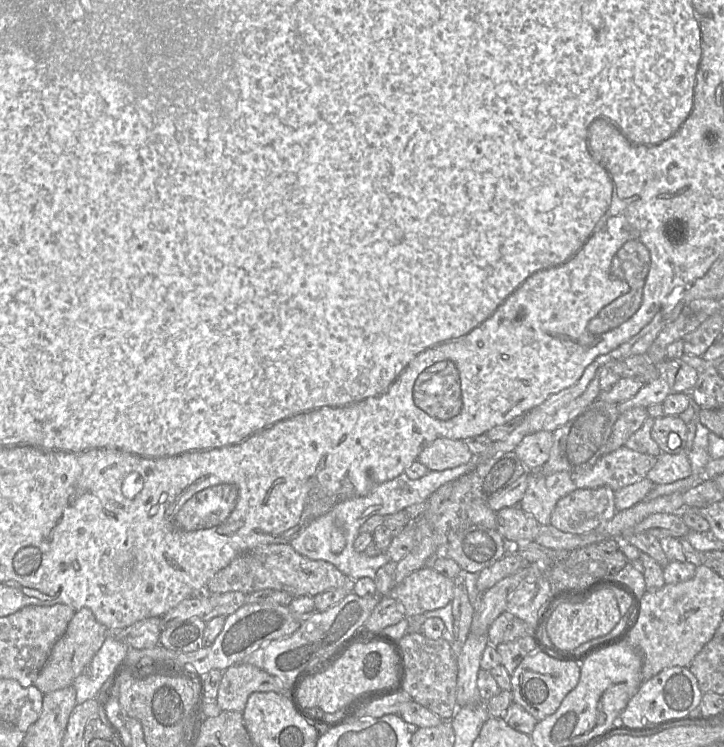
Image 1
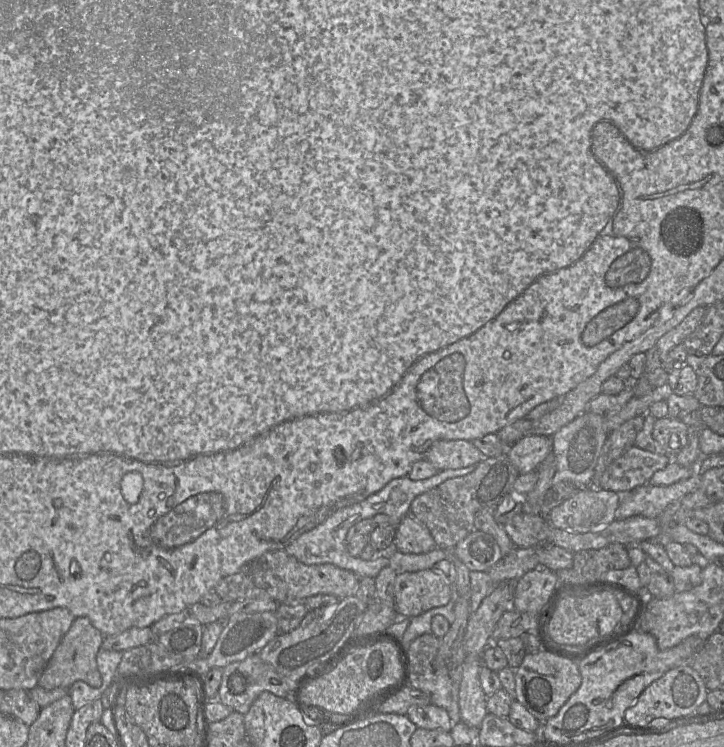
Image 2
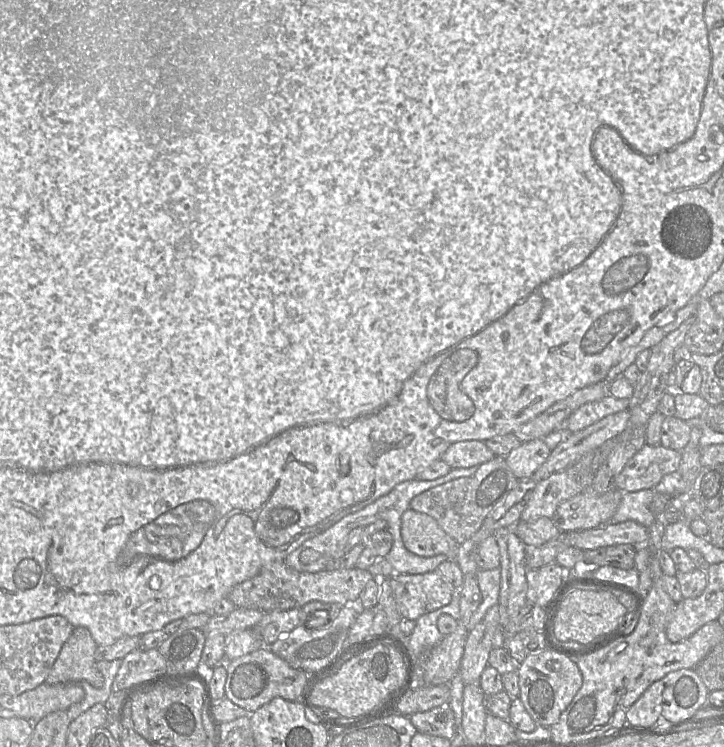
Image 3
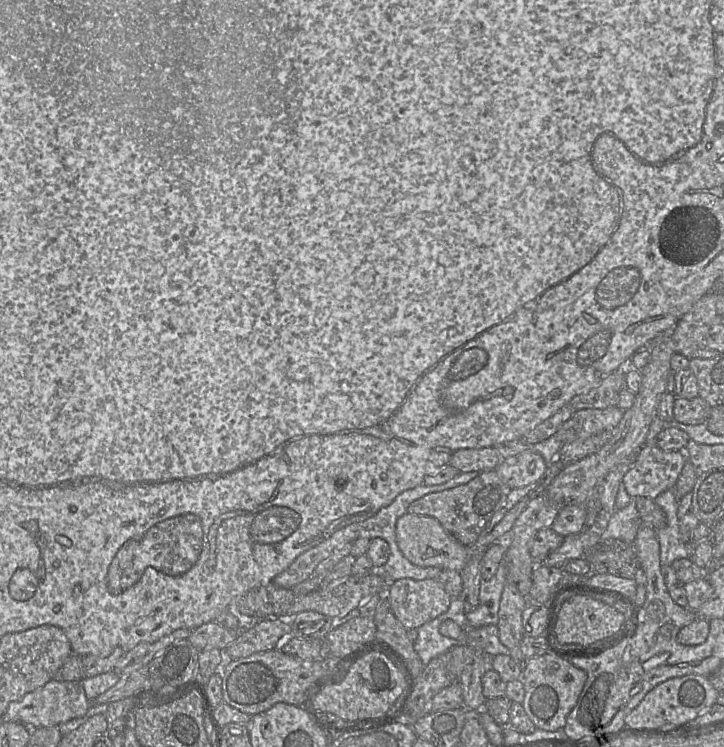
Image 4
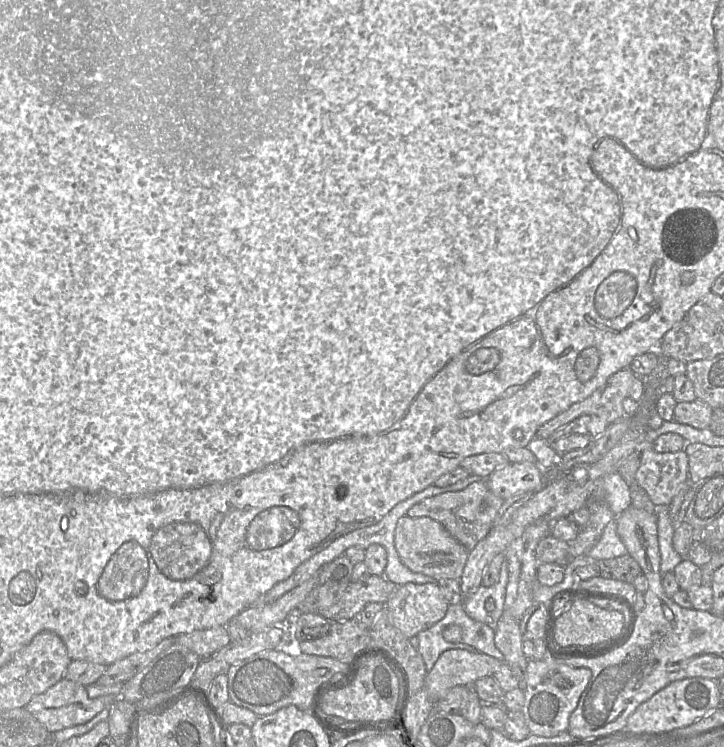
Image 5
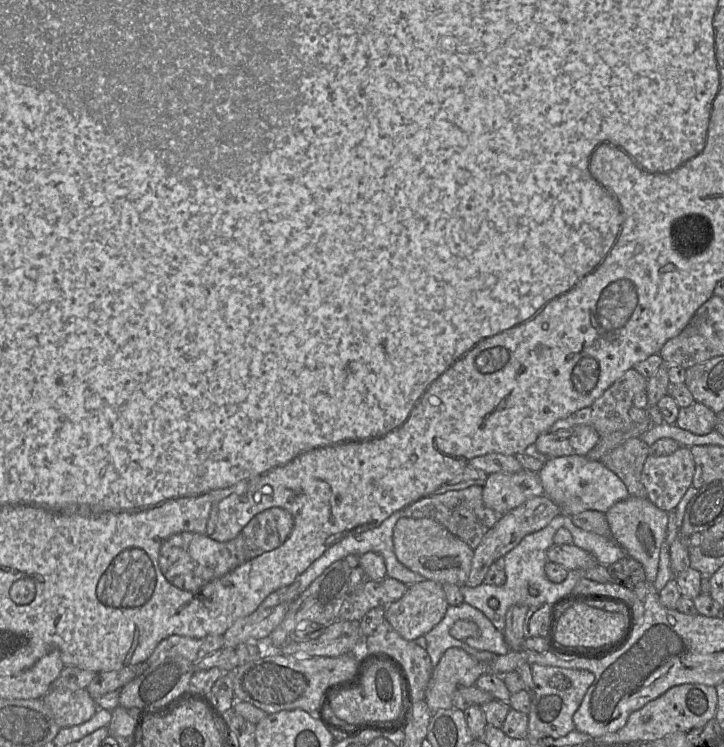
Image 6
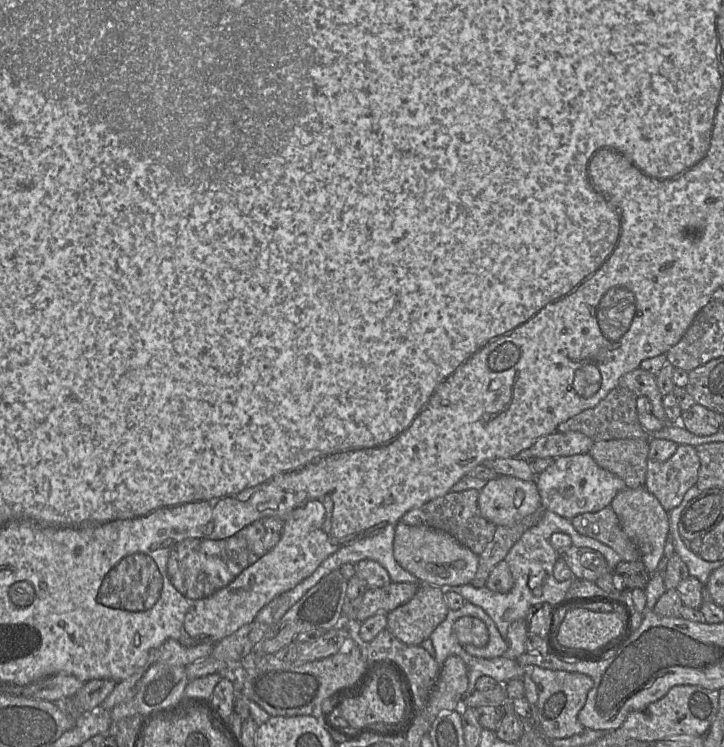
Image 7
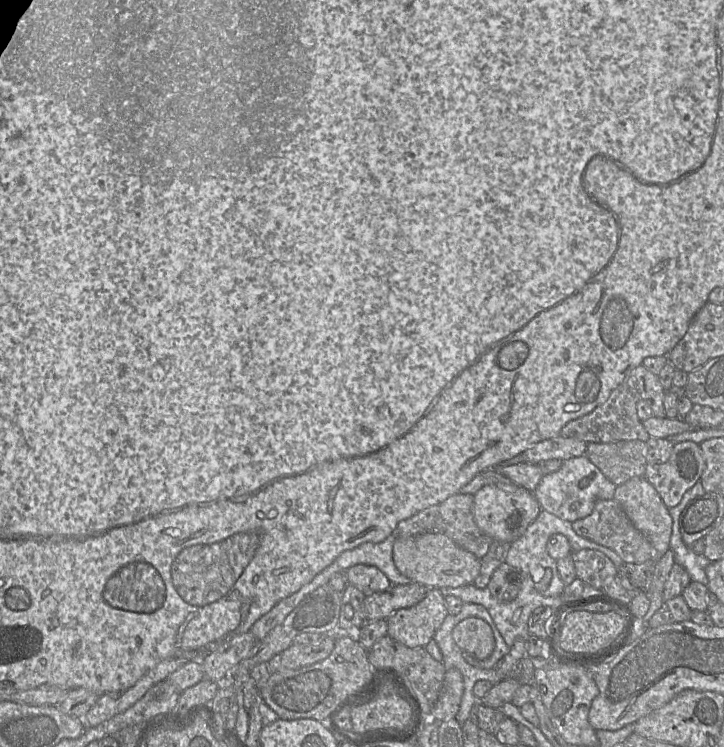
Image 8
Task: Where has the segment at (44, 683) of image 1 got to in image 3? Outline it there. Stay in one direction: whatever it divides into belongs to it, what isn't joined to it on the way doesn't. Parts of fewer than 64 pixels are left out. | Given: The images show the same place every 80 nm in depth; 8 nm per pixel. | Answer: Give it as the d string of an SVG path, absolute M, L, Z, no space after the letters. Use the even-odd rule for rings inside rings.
M74 627L44 683L52 685L86 681L94 688L101 688L104 678L96 668L97 648L98 645L87 628Z

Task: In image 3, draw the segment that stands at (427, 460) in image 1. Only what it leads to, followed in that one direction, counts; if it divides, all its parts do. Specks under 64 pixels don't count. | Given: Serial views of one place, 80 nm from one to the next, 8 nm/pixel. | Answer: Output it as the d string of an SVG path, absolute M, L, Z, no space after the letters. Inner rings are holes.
M467 440L450 444L441 456L441 460L453 469L479 466L494 457L495 454L484 441Z

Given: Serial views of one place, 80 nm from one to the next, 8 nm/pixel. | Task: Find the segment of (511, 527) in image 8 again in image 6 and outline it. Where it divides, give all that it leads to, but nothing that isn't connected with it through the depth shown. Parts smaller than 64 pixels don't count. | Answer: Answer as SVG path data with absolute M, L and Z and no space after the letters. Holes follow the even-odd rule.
M526 469L517 473L494 473L487 476L482 498L485 506L500 515L527 500L544 494L538 473Z

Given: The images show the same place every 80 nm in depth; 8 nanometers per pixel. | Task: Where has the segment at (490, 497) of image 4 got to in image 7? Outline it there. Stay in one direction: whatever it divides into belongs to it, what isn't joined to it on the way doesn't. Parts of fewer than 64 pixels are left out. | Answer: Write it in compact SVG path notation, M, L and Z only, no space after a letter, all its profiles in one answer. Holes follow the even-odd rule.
M475 489L461 492L450 491L444 496L409 510L402 516L400 521L410 526L426 526L445 531L476 555L480 555L486 545L492 540L497 526L480 514L478 498L479 491Z

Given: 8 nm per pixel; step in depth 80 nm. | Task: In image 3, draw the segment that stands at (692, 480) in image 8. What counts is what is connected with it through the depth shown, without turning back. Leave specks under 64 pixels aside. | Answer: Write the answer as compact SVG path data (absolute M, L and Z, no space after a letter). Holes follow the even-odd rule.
M645 444L615 477L614 488L622 493L654 489L665 475L678 470L681 452Z

